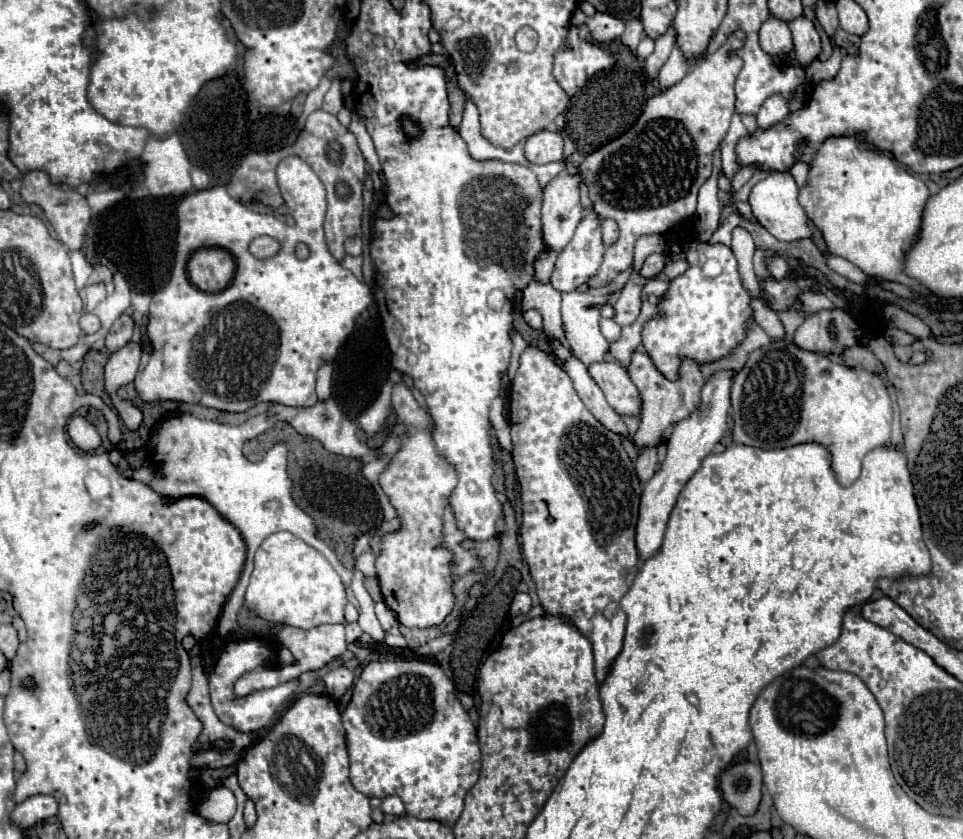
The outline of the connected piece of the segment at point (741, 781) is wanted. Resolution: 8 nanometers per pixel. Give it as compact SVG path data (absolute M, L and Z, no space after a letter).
M738 761L720 773L724 801L740 815L754 815L762 801L762 771L756 761Z

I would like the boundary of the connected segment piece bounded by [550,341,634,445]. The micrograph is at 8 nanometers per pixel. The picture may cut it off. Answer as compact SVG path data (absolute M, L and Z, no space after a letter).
M550 341L550 345L552 345L554 353L558 355L558 359L564 363L566 373L570 375L570 379L572 379L572 383L574 383L574 389L576 389L576 393L580 395L582 403L588 407L588 411L590 411L604 427L608 427L612 433L624 435L624 437L634 445L634 441L632 441L632 437L628 435L628 429L626 429L622 417L608 405L608 401L606 401L602 389L600 389L600 387L594 383L594 379L590 377L586 365L580 363L580 359L572 357L570 351L564 349L564 347L560 347L558 343Z

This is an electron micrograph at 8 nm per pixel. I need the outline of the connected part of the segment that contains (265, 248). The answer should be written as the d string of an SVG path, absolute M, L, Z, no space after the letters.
M254 239L250 243L250 253L258 259L266 259L272 257L280 251L280 243L276 239Z

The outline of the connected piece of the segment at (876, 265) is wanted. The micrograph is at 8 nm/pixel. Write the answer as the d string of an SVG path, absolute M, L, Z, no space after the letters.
M832 137L824 141L808 173L808 187L800 189L800 203L808 211L808 217L824 235L824 241L830 253L848 259L850 263L860 267L868 277L874 277L880 281L898 281L918 291L922 297L928 297L926 291L918 281L910 279L904 273L902 263L906 259L906 253L918 241L920 227L922 227L922 211L928 197L930 197L930 191L922 179L910 175L888 155L878 155L874 151L860 149L854 139L846 139L846 137Z

